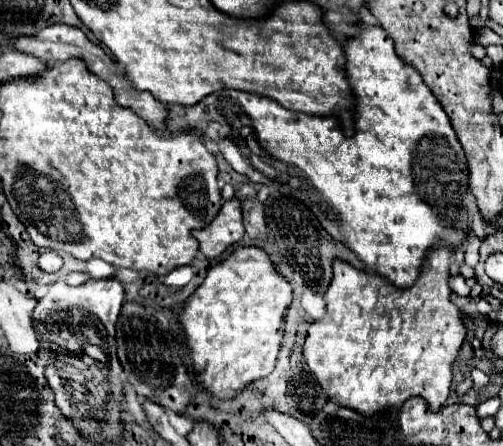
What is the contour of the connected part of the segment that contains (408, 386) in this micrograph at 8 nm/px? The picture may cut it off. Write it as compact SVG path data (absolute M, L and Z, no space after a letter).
M439 246L435 250L431 250L425 258L425 264L423 264L423 270L417 278L417 282L407 288L407 290L399 290L399 288L393 288L393 284L381 276L373 276L373 274L367 274L367 272L361 272L357 268L353 268L351 264L347 262L333 262L333 280L325 292L325 302L327 302L327 314L323 320L315 322L309 326L307 330L307 338L305 338L305 344L303 344L303 358L309 366L309 370L313 372L313 376L317 378L319 386L323 388L323 394L327 398L333 398L337 402L337 406L343 406L343 408L351 408L363 416L369 416L369 418L387 418L389 410L399 410L403 406L405 400L413 398L413 396L419 396L427 402L427 406L435 412L439 410L445 400L449 398L449 386L451 386L451 362L457 358L457 352L463 344L463 338L465 338L465 322L463 322L463 316L461 312L457 310L455 304L451 304L449 296L451 296L451 290L449 290L449 258L451 258L451 248L449 246Z

